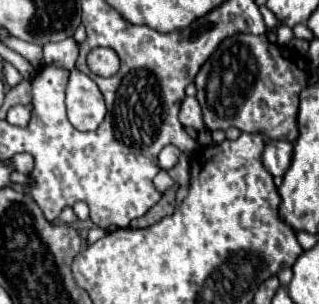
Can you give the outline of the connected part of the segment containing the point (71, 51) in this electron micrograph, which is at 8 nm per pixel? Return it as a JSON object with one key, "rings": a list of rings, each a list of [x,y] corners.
{"rings":[[[65,38],[61,42],[49,42],[49,46],[43,46],[45,64],[61,66],[67,70],[75,68],[77,54],[79,54],[79,44],[73,38]]]}

